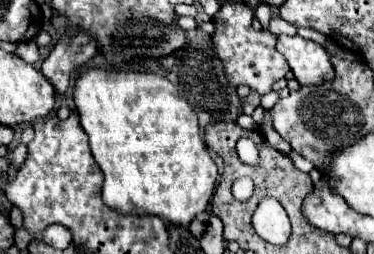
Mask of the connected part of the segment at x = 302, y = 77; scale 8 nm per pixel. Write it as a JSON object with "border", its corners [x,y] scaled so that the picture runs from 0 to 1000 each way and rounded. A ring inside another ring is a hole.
{"border":[[[746,138],[741,201],[757,209],[789,311],[805,335],[864,335],[869,319],[885,319],[896,303],[885,224],[858,177],[837,161],[821,161],[799,138]]]}

